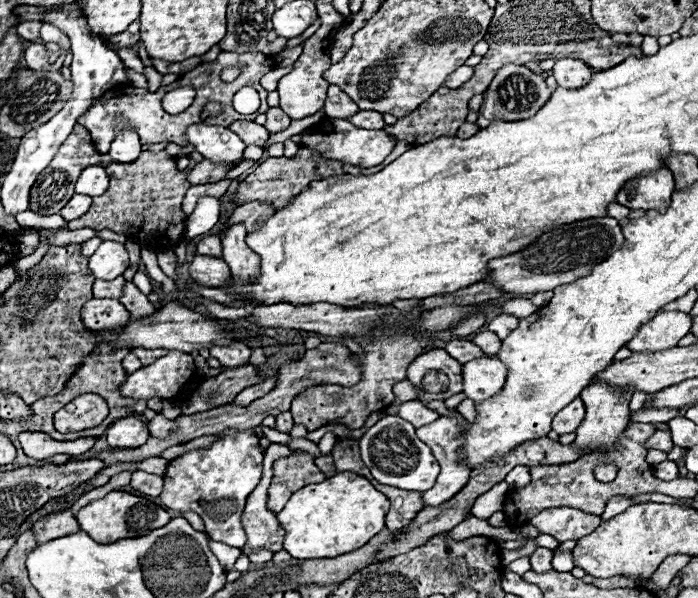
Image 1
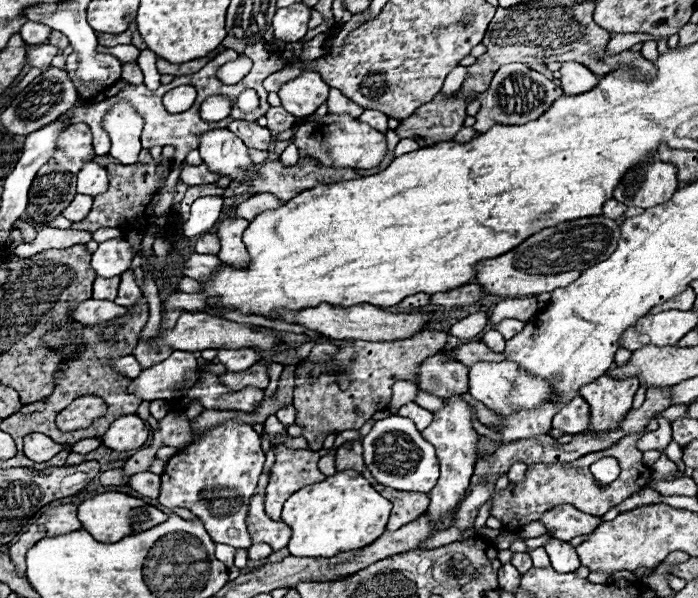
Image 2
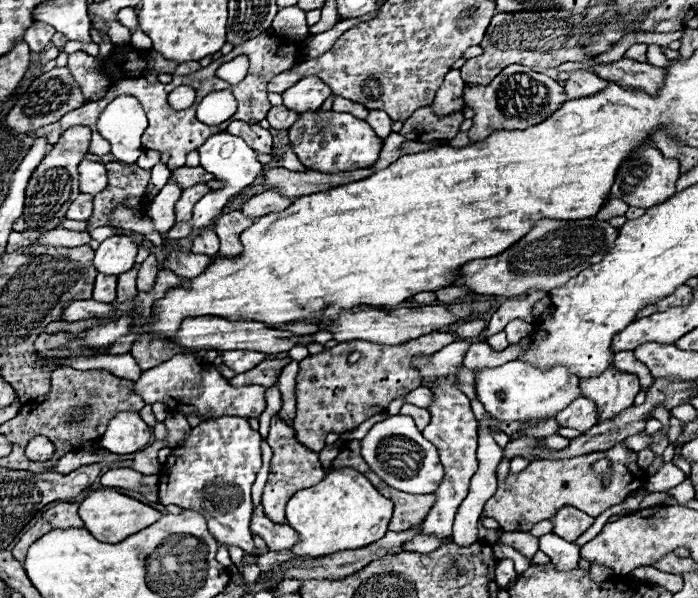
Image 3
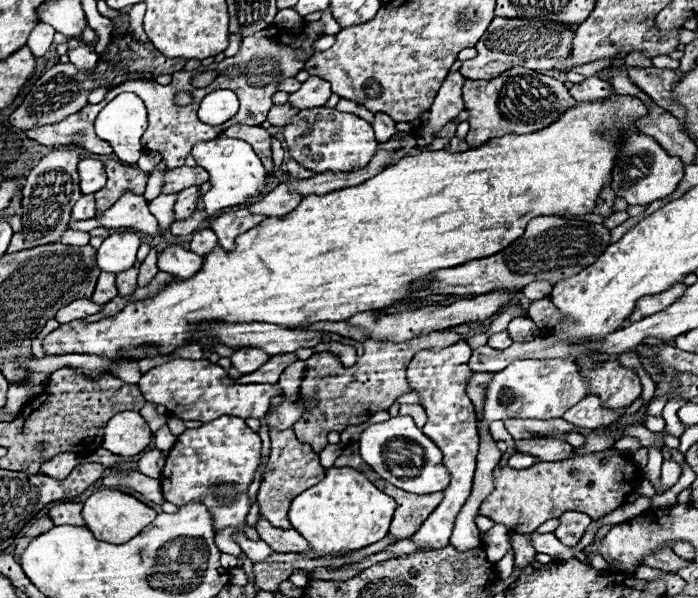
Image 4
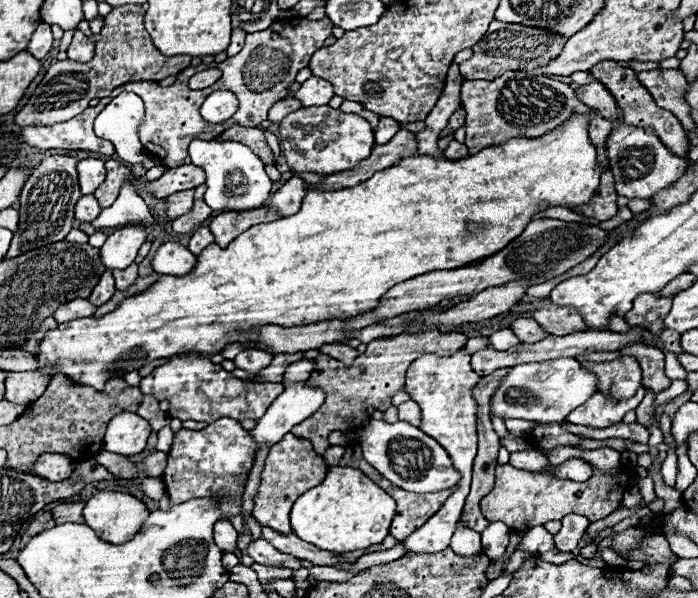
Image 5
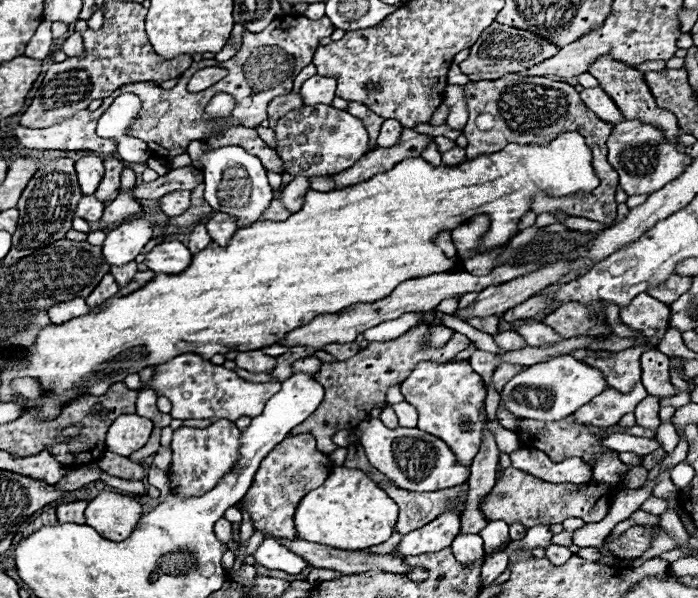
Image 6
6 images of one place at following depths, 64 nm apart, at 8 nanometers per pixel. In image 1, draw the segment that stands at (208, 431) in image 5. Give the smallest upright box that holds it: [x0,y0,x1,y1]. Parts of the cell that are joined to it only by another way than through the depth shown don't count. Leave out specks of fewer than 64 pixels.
[160,428,264,548]

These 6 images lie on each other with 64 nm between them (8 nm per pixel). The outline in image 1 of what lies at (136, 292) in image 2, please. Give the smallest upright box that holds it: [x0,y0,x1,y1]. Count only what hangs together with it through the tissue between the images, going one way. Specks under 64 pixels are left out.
[120,280,154,318]

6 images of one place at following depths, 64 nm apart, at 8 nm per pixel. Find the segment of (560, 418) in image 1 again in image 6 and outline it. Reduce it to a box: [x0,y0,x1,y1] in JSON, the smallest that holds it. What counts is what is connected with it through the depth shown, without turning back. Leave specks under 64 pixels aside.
[574,382,648,428]

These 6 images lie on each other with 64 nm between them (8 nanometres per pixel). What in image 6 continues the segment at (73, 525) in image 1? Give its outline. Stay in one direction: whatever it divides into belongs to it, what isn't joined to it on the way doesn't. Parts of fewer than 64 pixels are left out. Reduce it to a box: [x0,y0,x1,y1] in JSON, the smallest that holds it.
[56,500,86,524]

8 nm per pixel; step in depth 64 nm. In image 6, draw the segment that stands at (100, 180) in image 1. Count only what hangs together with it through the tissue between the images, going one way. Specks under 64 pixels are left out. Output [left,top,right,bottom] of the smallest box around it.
[76,156,104,196]

